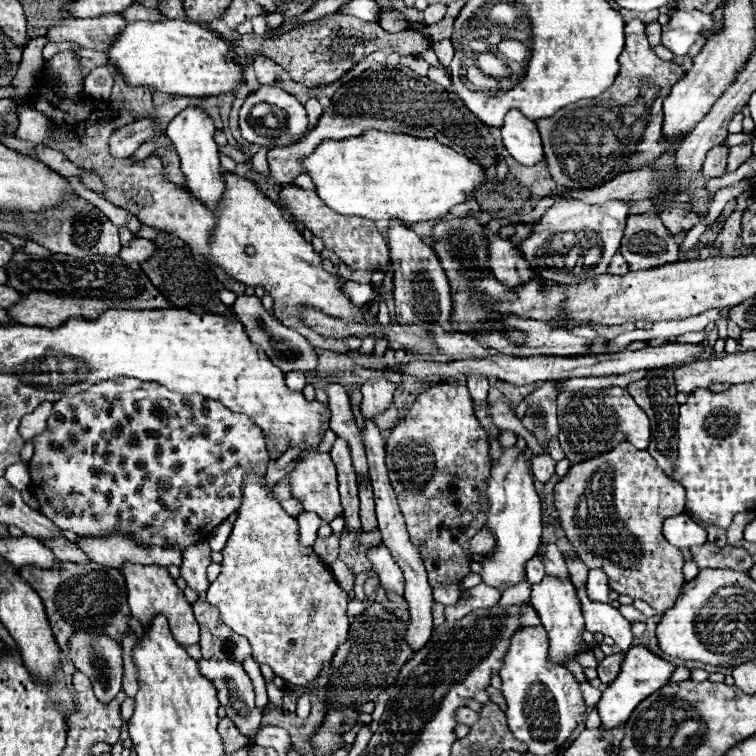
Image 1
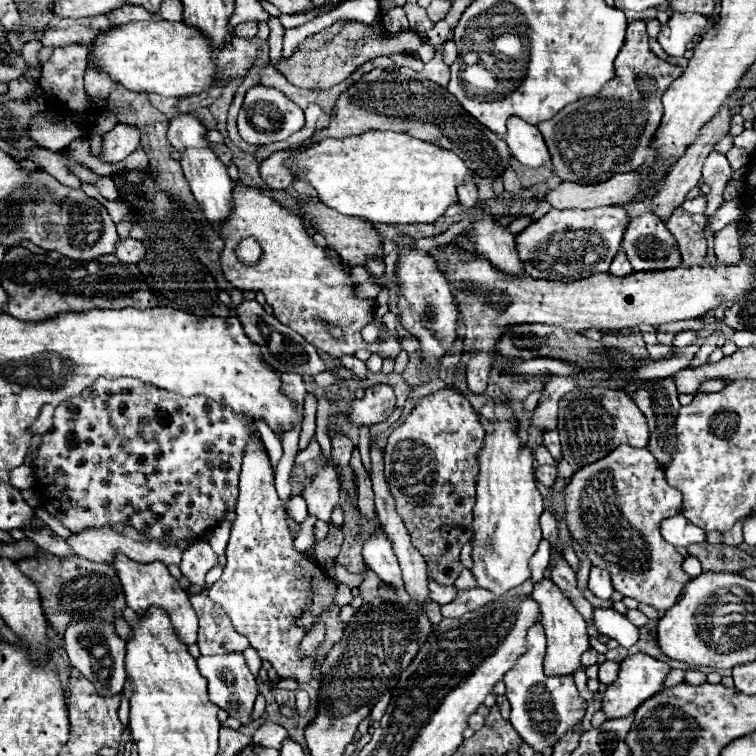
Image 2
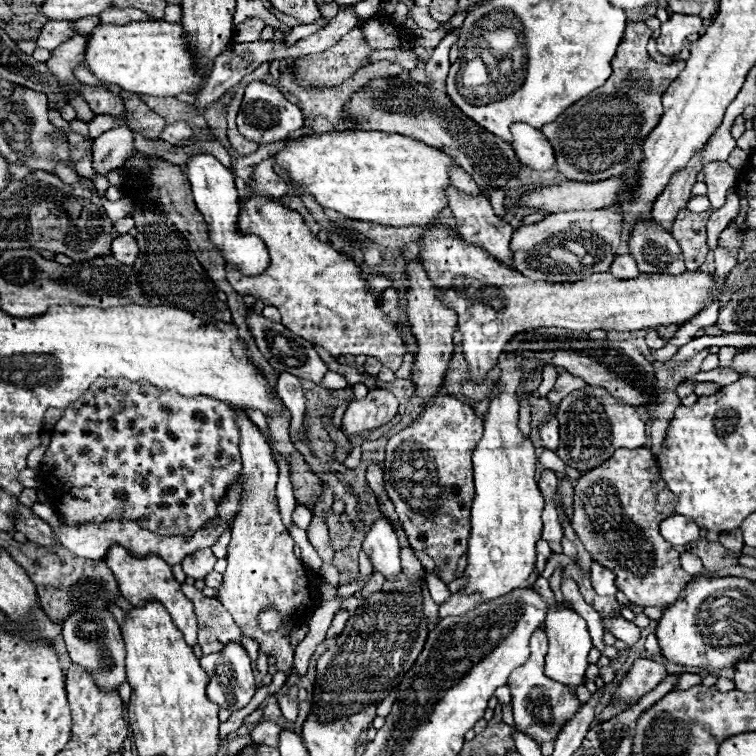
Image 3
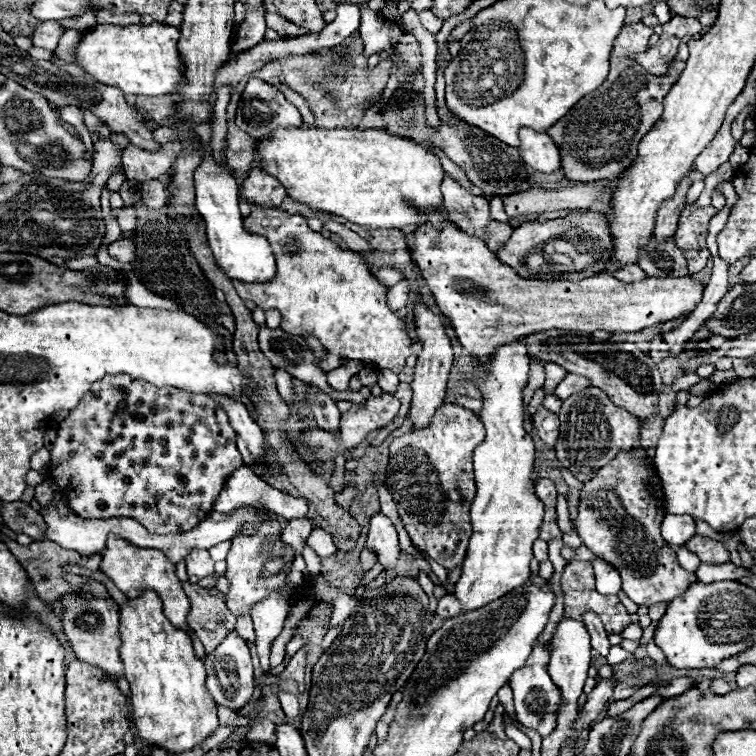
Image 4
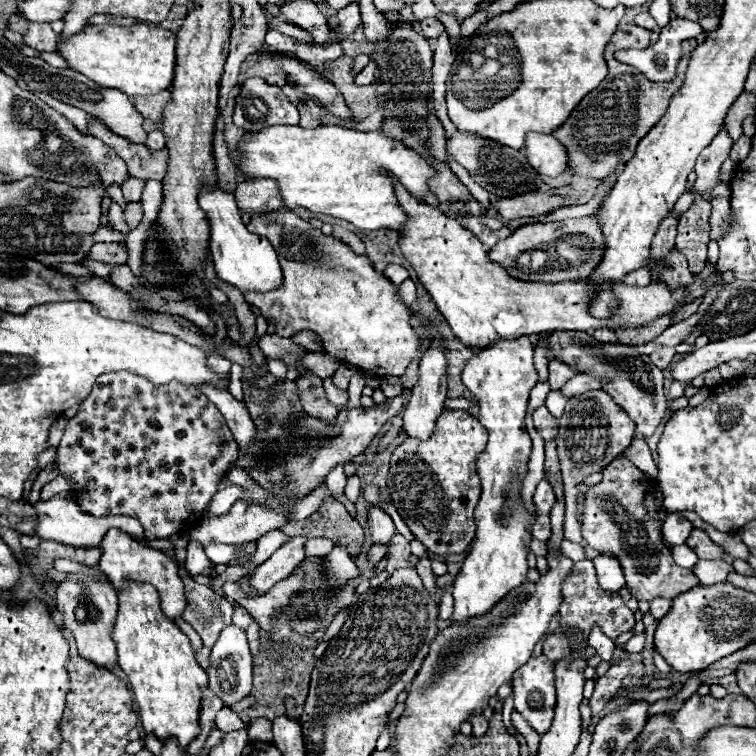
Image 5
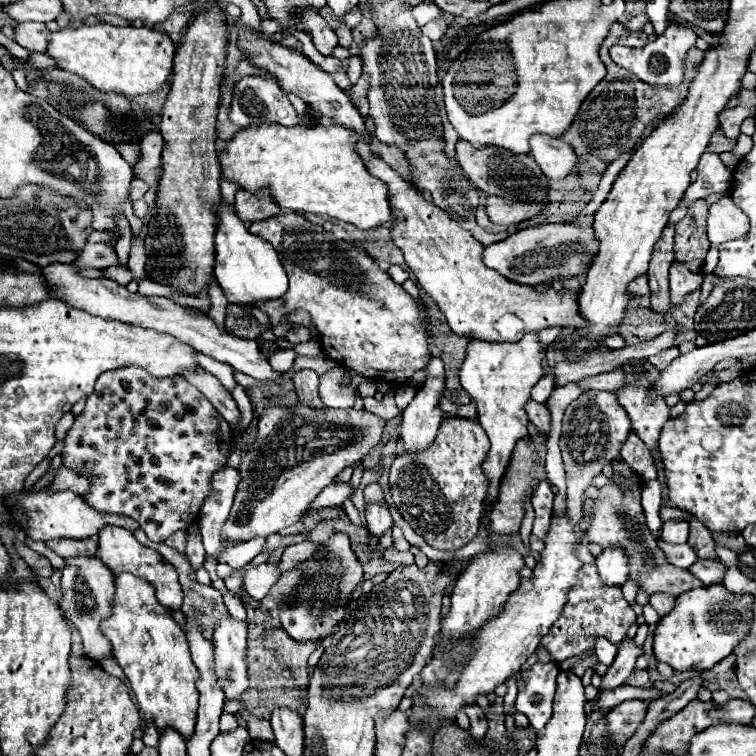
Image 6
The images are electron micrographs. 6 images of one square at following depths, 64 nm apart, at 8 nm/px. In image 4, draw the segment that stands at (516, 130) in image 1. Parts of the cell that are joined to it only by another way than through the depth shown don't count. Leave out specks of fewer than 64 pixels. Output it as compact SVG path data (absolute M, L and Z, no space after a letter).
M524 126L518 130L518 138L520 138L518 146L520 156L528 166L546 174L560 170L560 152L546 132L536 132Z

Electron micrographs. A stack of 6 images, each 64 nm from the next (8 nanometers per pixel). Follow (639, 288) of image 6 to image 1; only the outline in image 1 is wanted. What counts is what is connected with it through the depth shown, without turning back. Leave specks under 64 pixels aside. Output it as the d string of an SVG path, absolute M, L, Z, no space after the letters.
M620 252L614 254L614 258L612 258L612 262L610 262L610 266L608 266L606 272L608 272L608 274L626 274L626 272L628 272L628 264L626 264L626 260L622 258Z

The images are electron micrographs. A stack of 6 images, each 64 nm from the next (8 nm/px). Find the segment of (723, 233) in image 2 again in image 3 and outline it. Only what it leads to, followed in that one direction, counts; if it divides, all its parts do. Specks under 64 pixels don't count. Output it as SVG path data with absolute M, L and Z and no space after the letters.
M718 246L716 250L714 250L714 258L716 258L716 276L718 278L724 278L732 268L736 268L736 264L738 264L738 254L734 254L734 252L728 252L728 250L724 250L722 246Z

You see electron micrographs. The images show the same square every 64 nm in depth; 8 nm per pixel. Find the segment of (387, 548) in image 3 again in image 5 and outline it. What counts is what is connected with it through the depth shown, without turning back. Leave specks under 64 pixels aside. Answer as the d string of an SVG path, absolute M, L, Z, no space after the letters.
M372 508L368 512L368 526L370 526L370 536L374 544L382 544L386 548L392 546L396 528L394 528L392 518L382 508Z

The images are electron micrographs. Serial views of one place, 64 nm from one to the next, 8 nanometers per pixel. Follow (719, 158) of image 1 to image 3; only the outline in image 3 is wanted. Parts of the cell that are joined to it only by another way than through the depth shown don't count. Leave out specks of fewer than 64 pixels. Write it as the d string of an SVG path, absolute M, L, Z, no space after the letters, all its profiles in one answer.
M708 162L702 170L704 182L708 186L710 210L718 210L726 200L726 190L736 184L738 170L734 170L728 162Z

